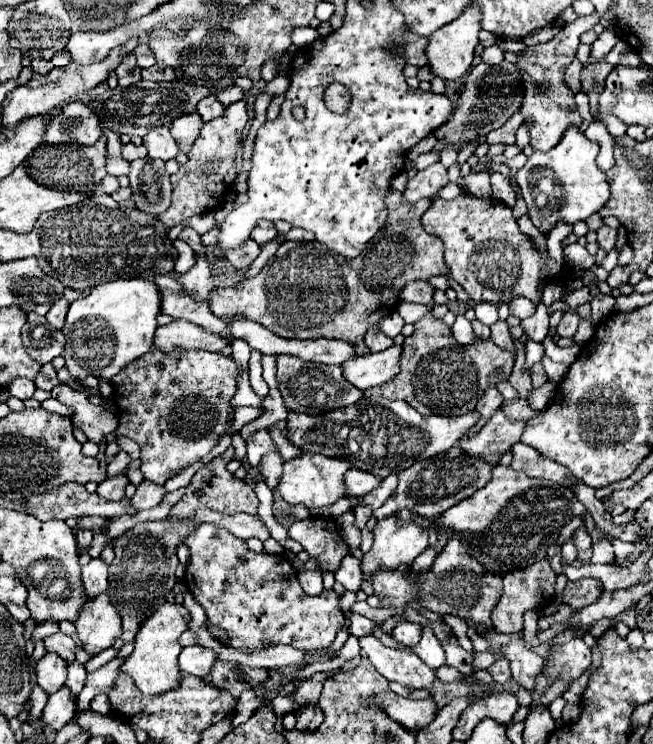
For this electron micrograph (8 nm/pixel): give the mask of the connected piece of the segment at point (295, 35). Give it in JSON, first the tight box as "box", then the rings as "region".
{"box":[292,26,318,46],"region":[[[312,26],[294,28],[294,32],[292,32],[292,44],[296,44],[296,46],[306,46],[306,44],[310,44],[316,38],[318,38],[318,32]]]}

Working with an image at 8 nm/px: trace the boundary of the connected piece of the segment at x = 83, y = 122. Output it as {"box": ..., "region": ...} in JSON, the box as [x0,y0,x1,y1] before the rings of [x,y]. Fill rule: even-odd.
{"box":[42,102,102,146],"region":[[[70,102],[46,124],[42,142],[66,144],[74,142],[80,146],[94,144],[102,136],[98,116],[84,102]]]}

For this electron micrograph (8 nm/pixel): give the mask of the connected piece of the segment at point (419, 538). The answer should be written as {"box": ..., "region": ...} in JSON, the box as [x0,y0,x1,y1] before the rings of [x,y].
{"box":[360,514,428,596],"region":[[[394,514],[384,518],[374,528],[374,544],[370,552],[366,552],[360,560],[364,580],[362,592],[372,596],[374,588],[370,584],[370,576],[378,568],[394,568],[394,564],[412,564],[412,560],[424,552],[428,546],[428,530],[408,524],[398,526]]]}

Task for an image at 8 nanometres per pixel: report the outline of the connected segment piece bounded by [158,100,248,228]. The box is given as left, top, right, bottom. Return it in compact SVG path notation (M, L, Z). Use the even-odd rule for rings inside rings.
M234 102L226 108L224 116L206 122L200 130L200 136L196 138L192 152L188 154L190 160L186 164L181 165L178 172L174 176L170 176L172 180L172 204L166 212L162 212L158 218L162 220L164 226L172 228L178 226L180 222L184 222L186 218L194 216L194 214L204 214L204 212L212 212L214 208L218 208L232 182L236 176L236 166L234 166L234 158L236 158L236 150L242 138L242 130L248 122L248 112L246 112L246 104Z

